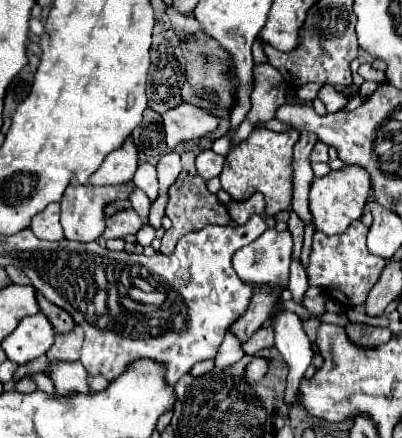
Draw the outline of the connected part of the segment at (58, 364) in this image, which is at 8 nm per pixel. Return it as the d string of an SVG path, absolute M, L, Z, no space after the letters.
M53 361L49 377L59 395L67 395L73 391L77 393L89 391L87 371L81 365L81 361Z

